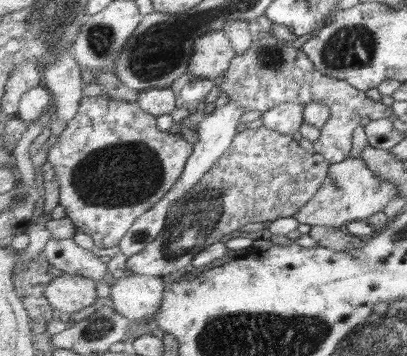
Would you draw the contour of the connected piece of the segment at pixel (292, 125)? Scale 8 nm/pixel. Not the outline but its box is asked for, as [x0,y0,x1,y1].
[261,102,304,136]

